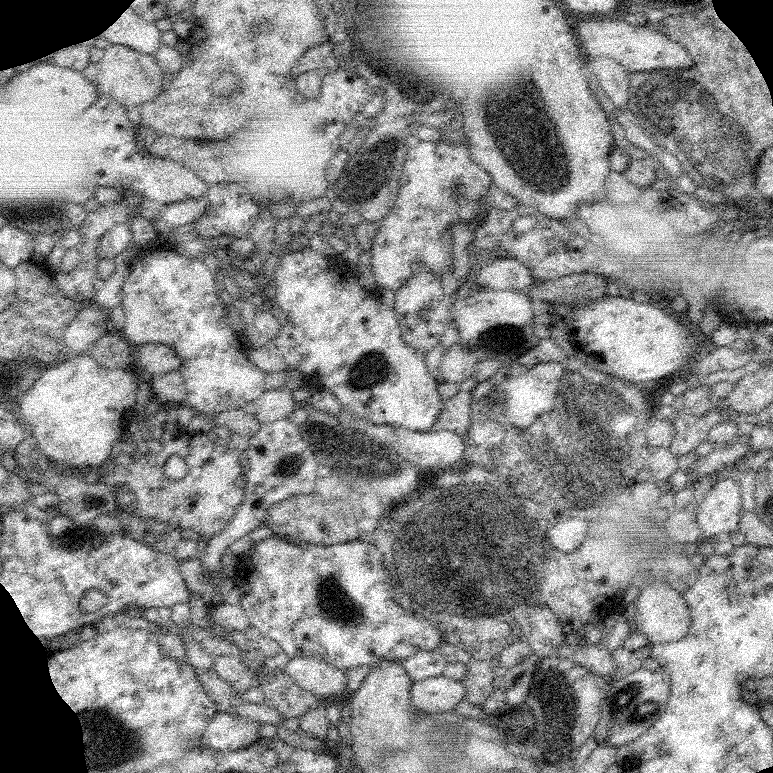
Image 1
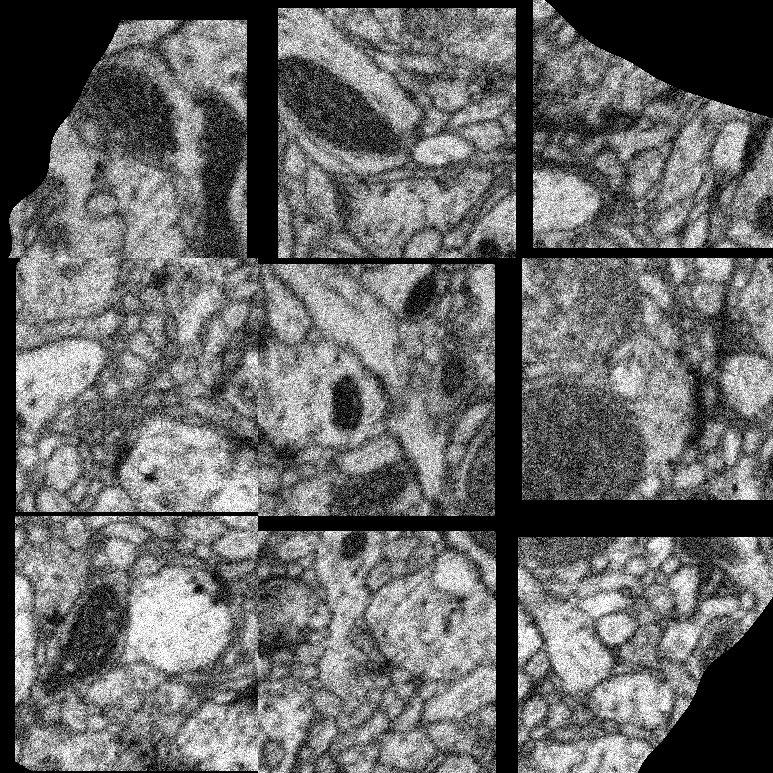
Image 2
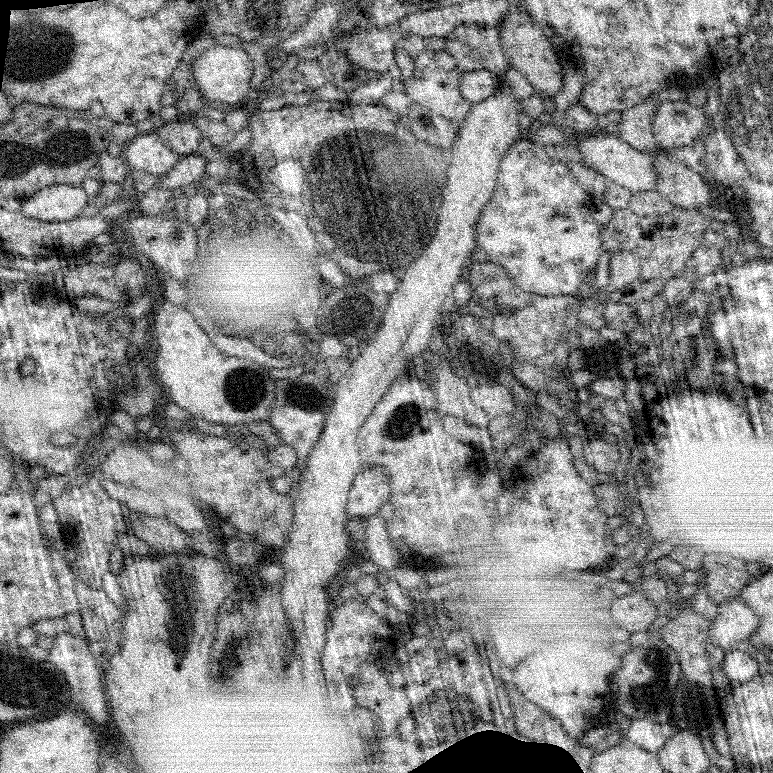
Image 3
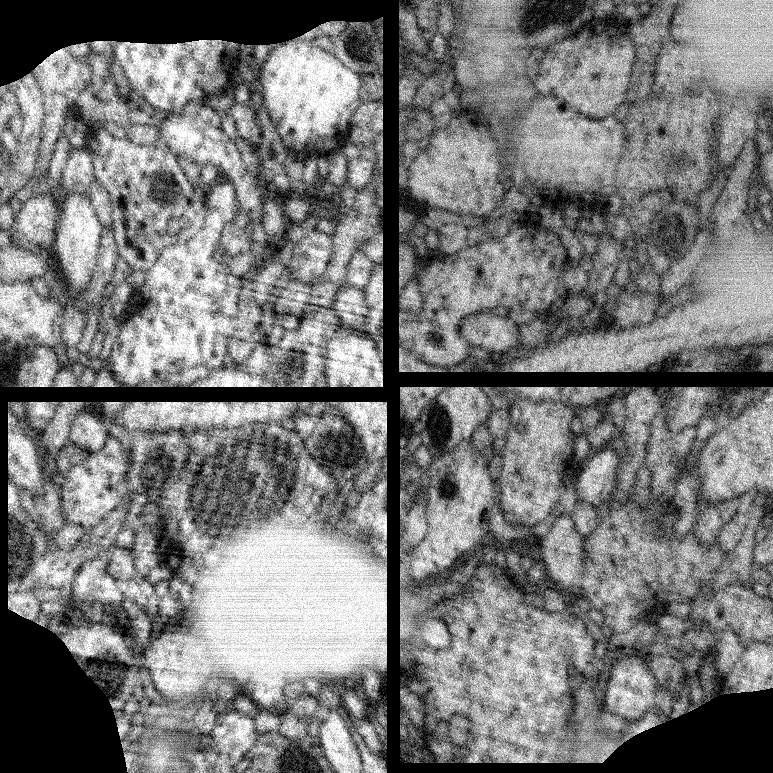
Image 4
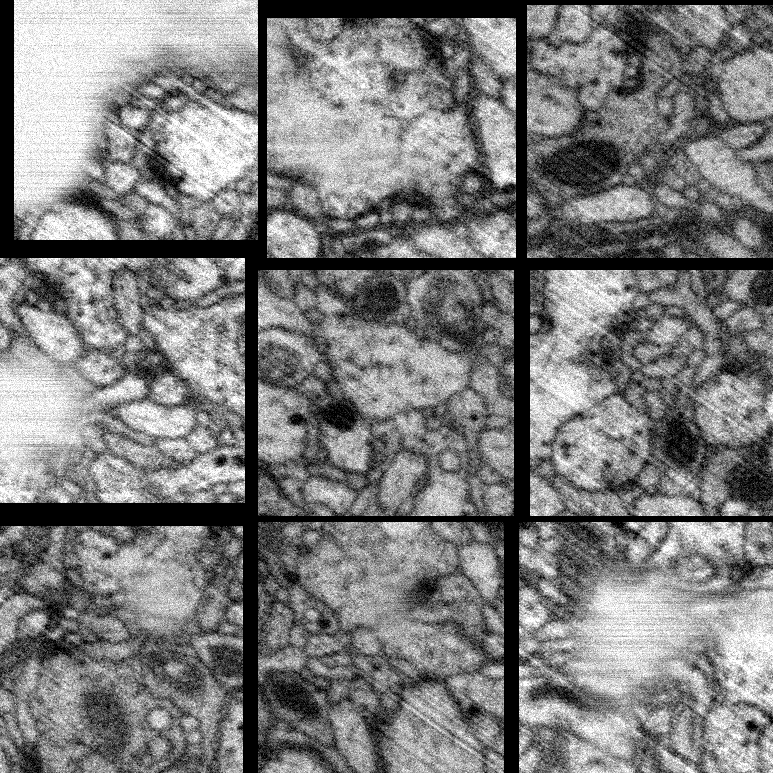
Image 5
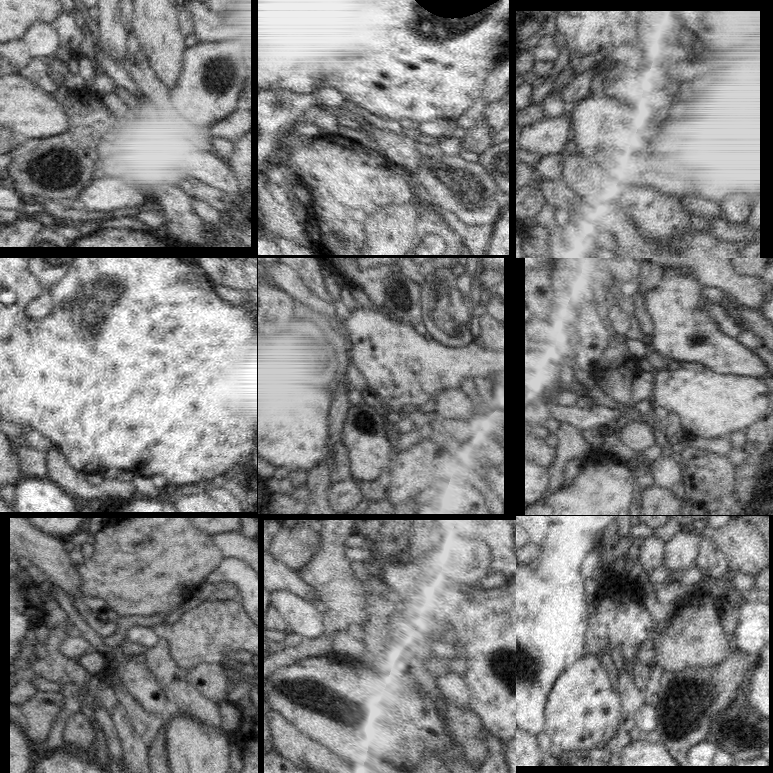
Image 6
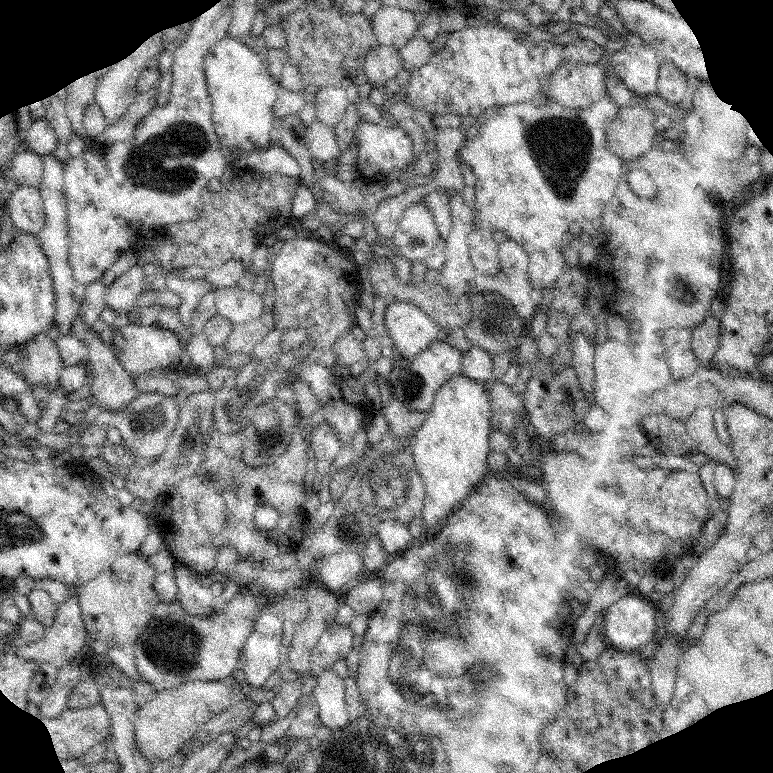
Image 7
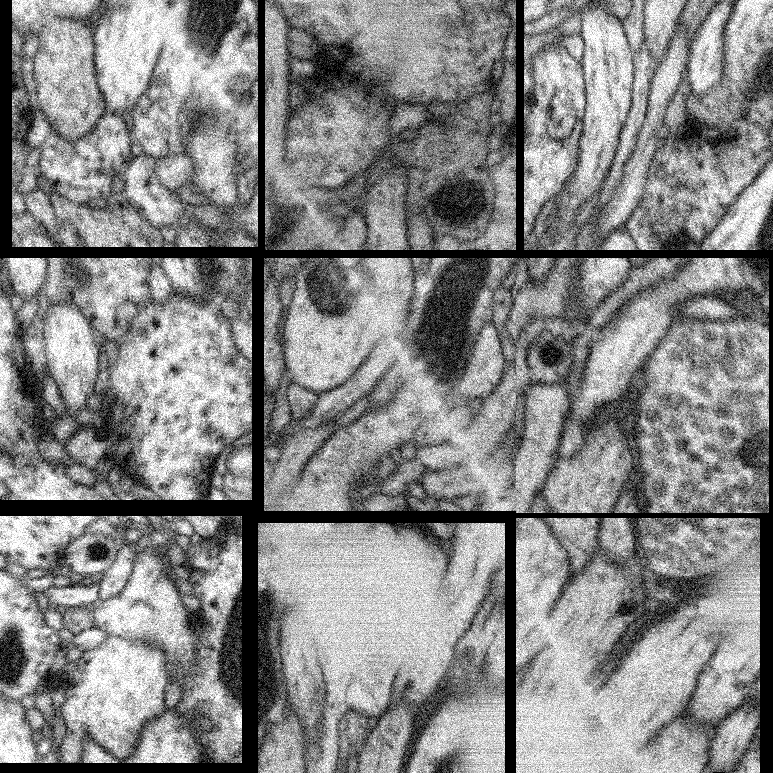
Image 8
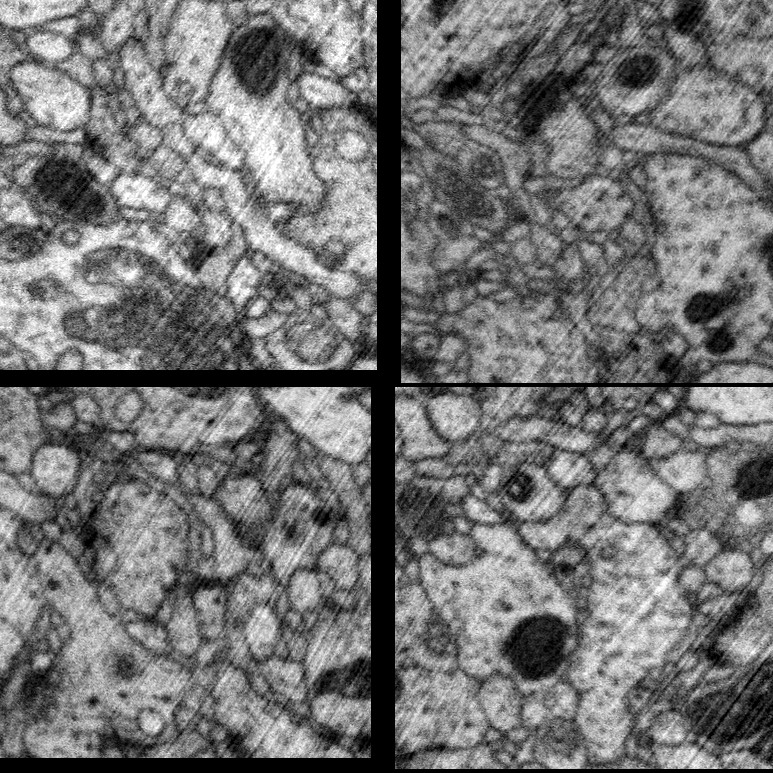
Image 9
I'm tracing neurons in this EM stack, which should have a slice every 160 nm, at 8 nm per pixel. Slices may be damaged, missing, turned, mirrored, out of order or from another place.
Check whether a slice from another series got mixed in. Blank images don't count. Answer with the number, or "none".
8

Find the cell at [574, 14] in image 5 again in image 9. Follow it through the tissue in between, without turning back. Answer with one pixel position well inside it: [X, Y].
[47, 47]

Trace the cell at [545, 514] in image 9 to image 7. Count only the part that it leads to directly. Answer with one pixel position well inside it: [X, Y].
[416, 234]

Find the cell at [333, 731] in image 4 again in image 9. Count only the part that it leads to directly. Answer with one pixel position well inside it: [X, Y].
[135, 192]

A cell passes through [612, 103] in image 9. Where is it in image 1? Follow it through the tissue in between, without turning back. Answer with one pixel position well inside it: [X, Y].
[437, 694]

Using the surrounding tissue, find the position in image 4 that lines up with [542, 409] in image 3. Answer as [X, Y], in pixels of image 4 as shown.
[340, 248]

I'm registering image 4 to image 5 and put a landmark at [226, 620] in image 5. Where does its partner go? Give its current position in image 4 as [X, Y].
[91, 424]

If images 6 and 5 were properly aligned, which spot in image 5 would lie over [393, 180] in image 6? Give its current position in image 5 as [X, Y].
[123, 685]

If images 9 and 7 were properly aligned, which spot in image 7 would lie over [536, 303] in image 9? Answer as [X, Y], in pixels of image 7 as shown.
[266, 311]

